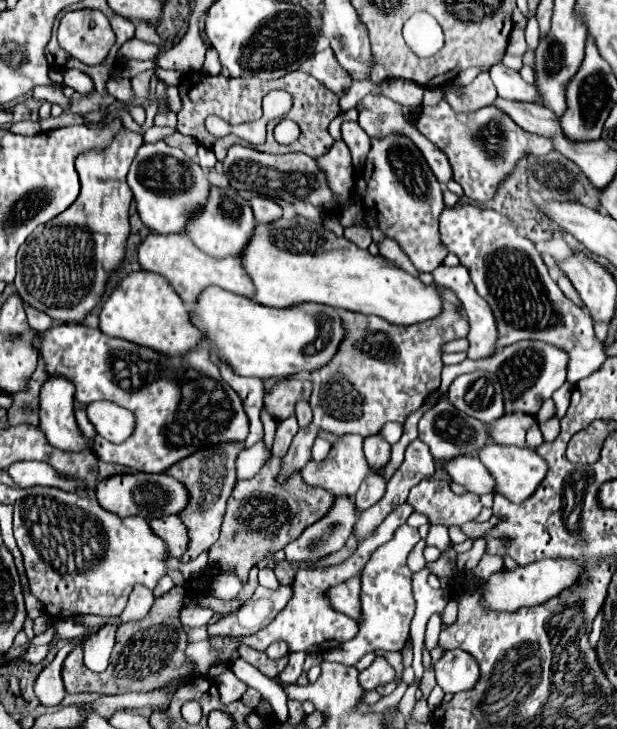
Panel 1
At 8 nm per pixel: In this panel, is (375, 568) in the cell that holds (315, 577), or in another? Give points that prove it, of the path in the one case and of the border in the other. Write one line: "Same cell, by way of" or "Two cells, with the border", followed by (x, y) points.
Two cells, with the border (360, 575), (366, 563), (370, 560), (372, 553), (380, 545), (387, 543), (400, 525), (406, 524)

